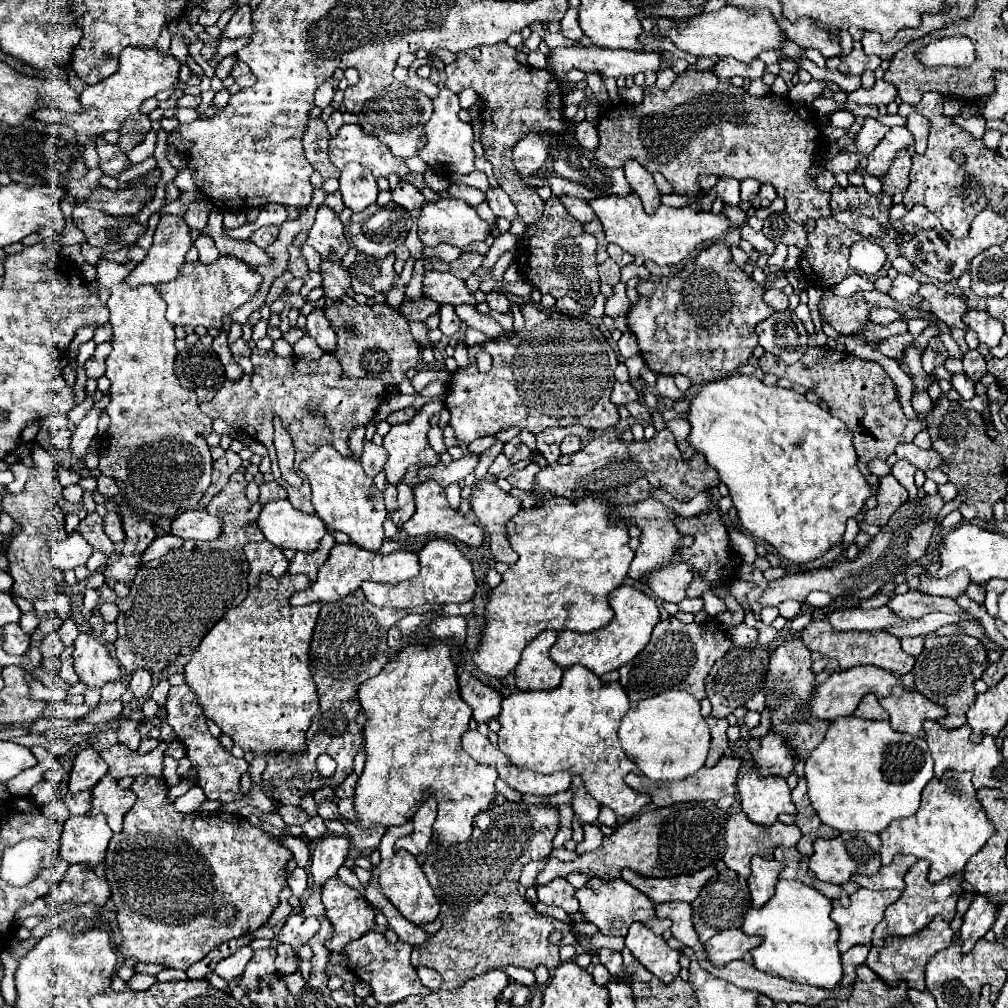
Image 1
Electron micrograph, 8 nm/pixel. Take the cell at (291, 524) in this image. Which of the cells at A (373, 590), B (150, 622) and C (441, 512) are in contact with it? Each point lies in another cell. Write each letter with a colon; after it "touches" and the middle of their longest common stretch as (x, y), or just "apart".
A: apart
B: touches (258, 525)
C: apart

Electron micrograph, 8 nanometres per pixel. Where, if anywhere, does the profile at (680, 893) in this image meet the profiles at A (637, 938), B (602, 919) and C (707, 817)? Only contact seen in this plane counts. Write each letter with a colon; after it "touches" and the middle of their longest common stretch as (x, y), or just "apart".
A: apart
B: touches (637, 889)
C: touches (667, 876)

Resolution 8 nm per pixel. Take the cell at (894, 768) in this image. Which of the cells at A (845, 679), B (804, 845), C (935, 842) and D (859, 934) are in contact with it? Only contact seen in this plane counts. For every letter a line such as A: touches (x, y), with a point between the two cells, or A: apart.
A: touches (842, 716)
B: touches (815, 810)
C: touches (912, 813)
D: apart

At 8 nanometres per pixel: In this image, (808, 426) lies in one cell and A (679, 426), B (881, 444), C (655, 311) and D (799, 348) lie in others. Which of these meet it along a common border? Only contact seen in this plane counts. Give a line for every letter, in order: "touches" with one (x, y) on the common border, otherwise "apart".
A: touches (688, 435)
B: touches (848, 428)
C: touches (717, 379)
D: apart

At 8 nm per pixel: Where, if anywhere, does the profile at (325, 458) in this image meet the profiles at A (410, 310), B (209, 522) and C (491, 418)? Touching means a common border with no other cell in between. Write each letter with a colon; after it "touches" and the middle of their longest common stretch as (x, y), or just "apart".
A: apart
B: apart
C: apart

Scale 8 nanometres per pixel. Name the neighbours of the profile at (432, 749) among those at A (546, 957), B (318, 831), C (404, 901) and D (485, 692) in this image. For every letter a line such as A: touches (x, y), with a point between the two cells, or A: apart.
A: touches (471, 832)
B: apart
C: touches (398, 825)
D: touches (461, 694)

